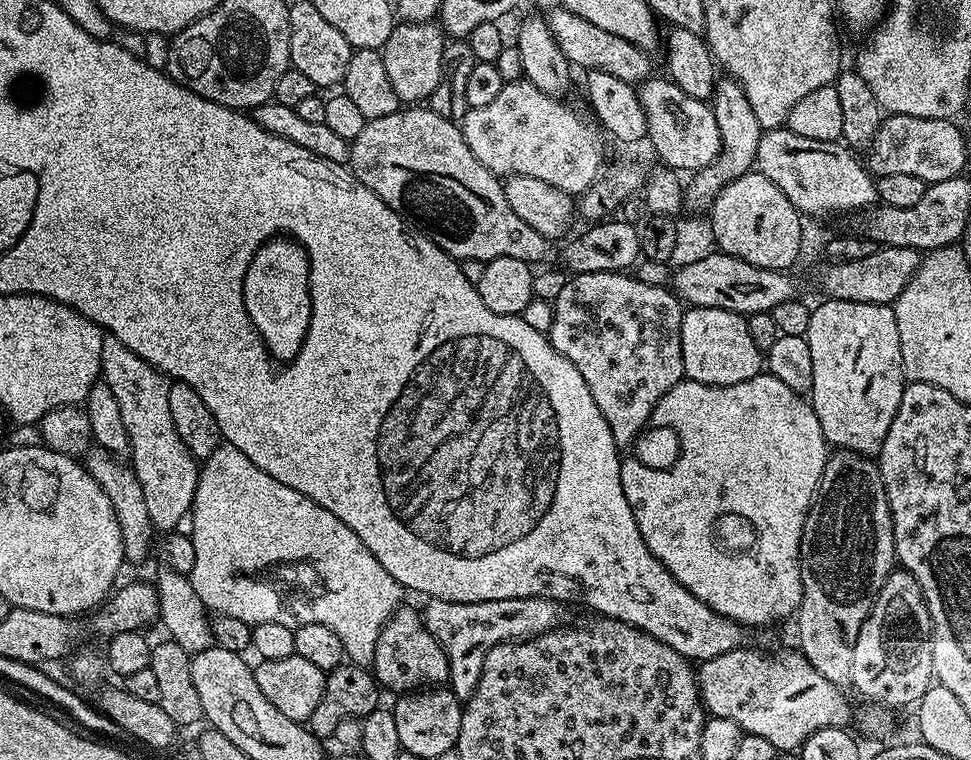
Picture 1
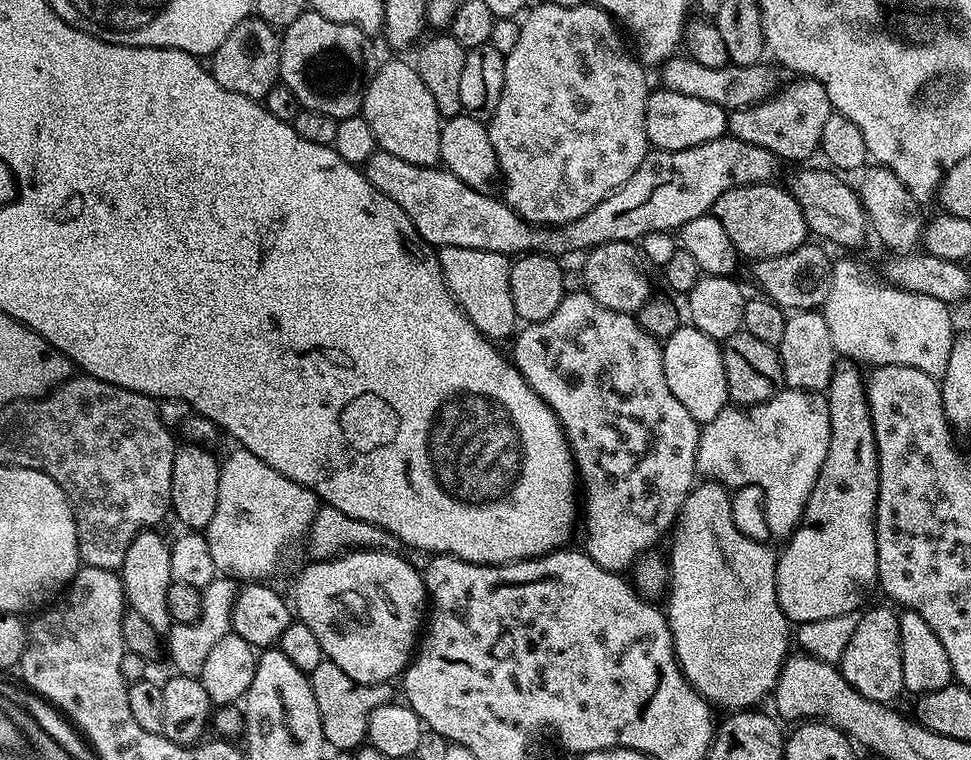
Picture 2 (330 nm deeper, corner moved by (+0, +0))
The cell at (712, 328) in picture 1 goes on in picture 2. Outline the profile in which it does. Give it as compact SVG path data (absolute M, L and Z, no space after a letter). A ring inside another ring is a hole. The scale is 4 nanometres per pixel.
M681 326L678 330L674 330L674 334L670 334L667 340L663 341L662 347L664 349L662 370L666 370L666 386L670 386L670 394L674 394L674 398L678 398L678 402L682 402L682 406L686 406L690 418L694 418L699 425L709 424L714 418L718 418L718 414L722 414L722 410L729 407L730 404L726 386L726 366L721 345L714 338L702 334L702 330L691 326Z

